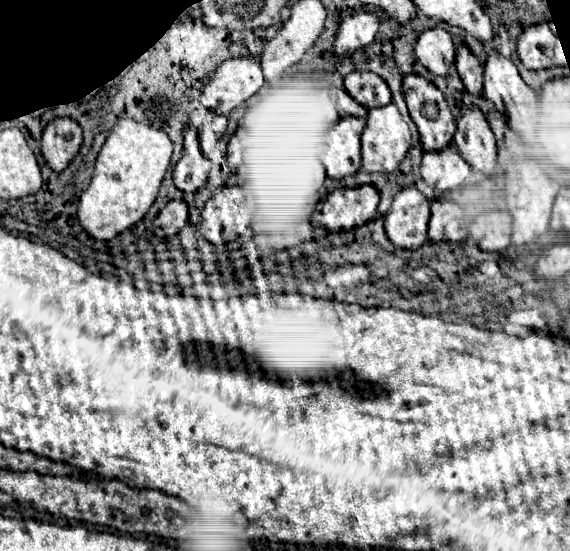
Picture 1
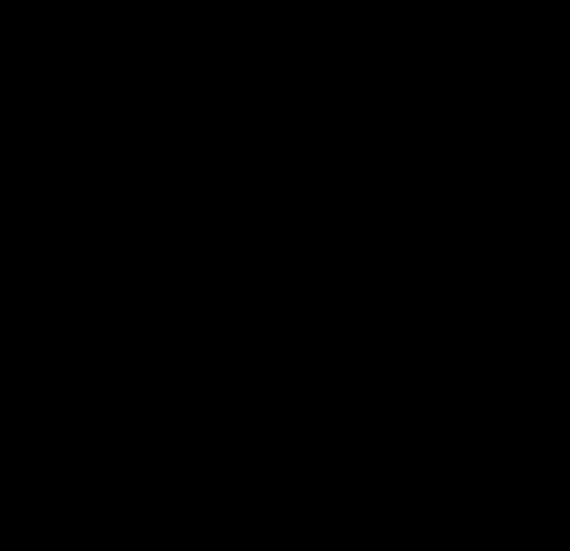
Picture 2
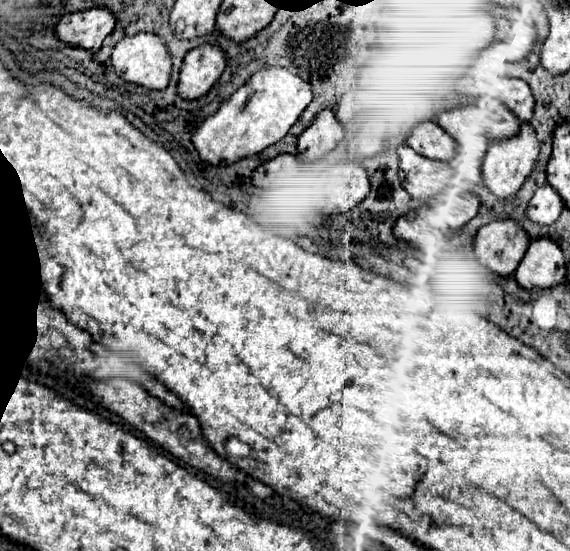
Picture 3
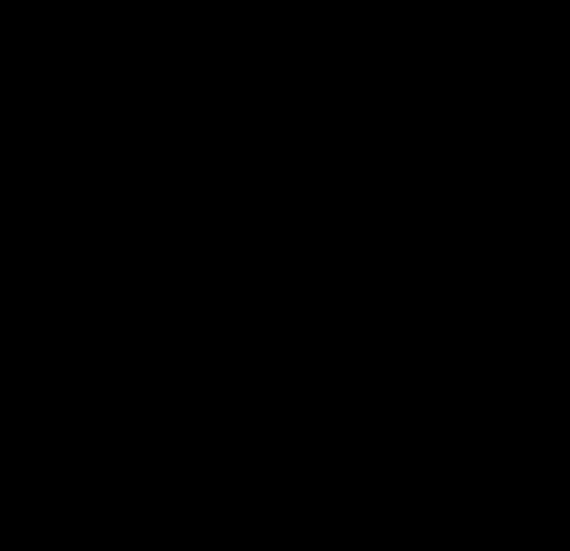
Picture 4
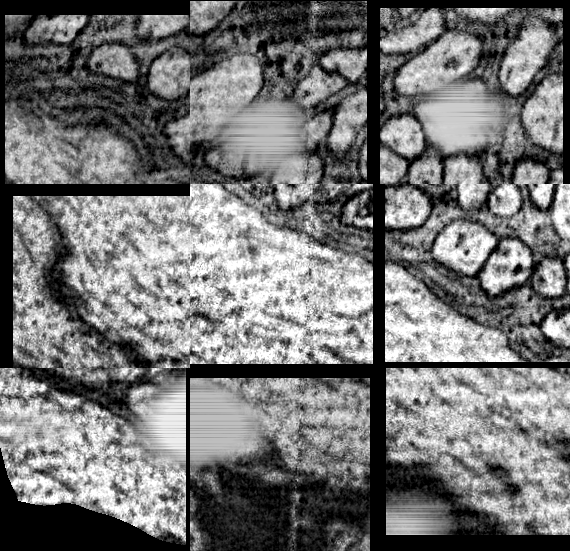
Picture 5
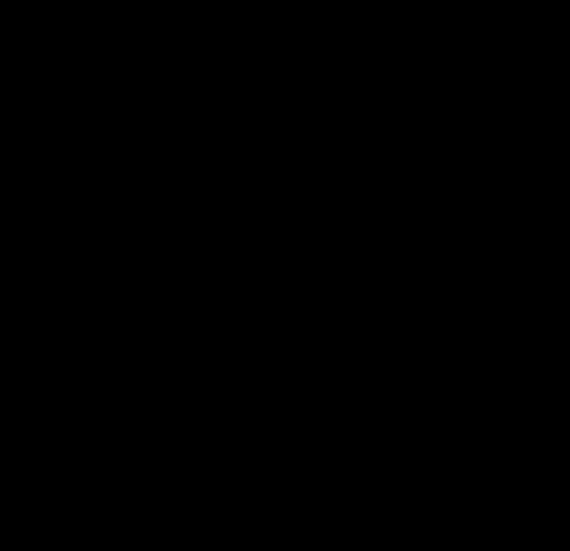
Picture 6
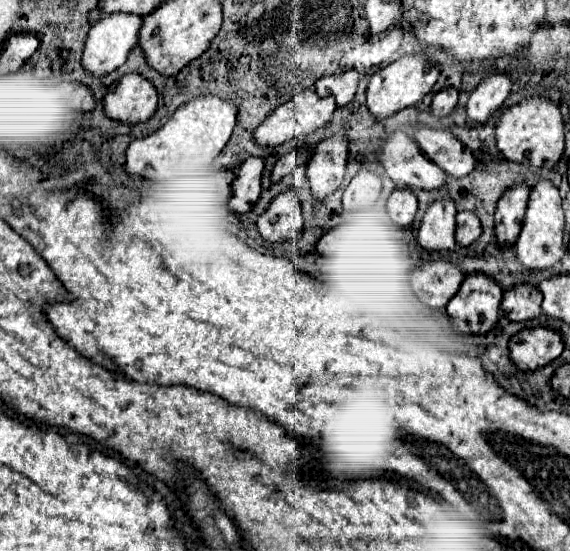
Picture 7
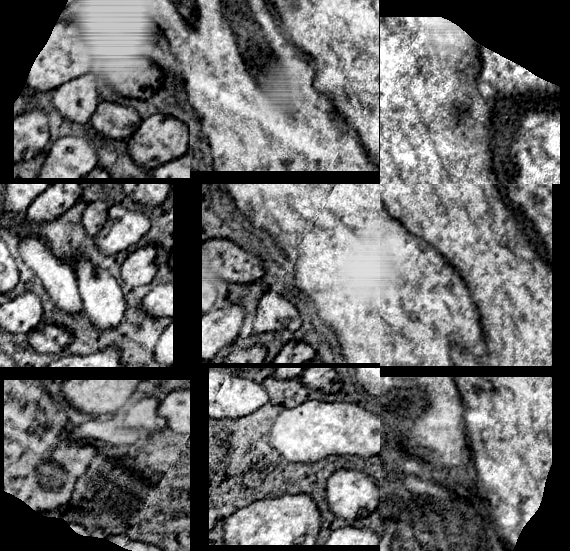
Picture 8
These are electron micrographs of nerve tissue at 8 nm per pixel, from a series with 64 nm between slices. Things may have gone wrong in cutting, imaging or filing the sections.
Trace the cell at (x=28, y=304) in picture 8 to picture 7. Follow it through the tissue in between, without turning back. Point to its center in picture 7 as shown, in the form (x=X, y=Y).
(x=495, y=89)

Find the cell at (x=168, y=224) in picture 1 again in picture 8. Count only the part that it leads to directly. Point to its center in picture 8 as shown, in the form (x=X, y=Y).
(x=319, y=375)

